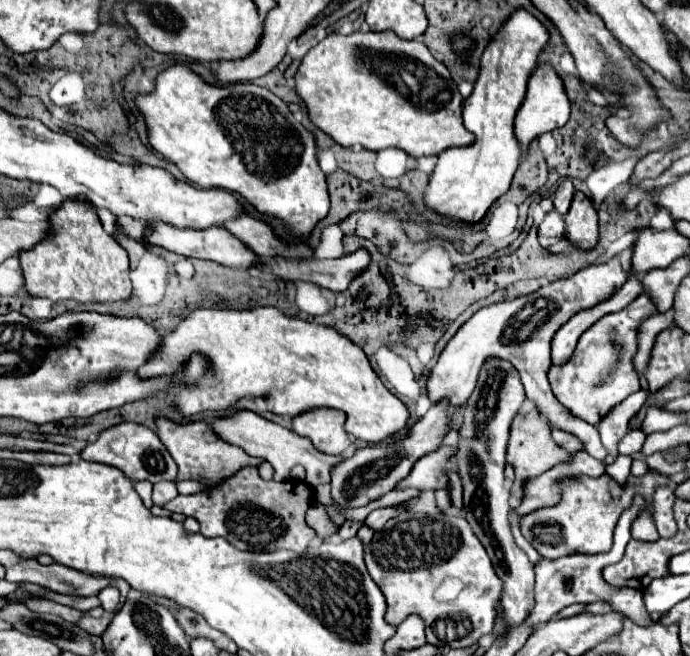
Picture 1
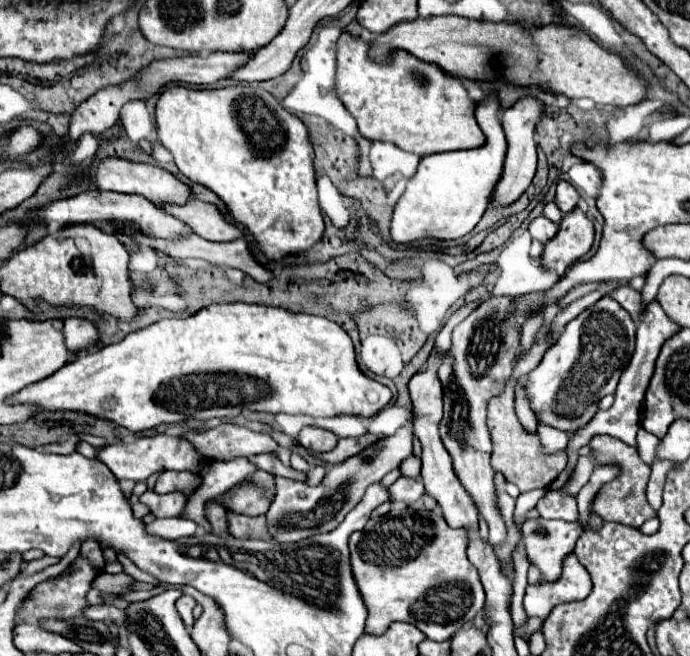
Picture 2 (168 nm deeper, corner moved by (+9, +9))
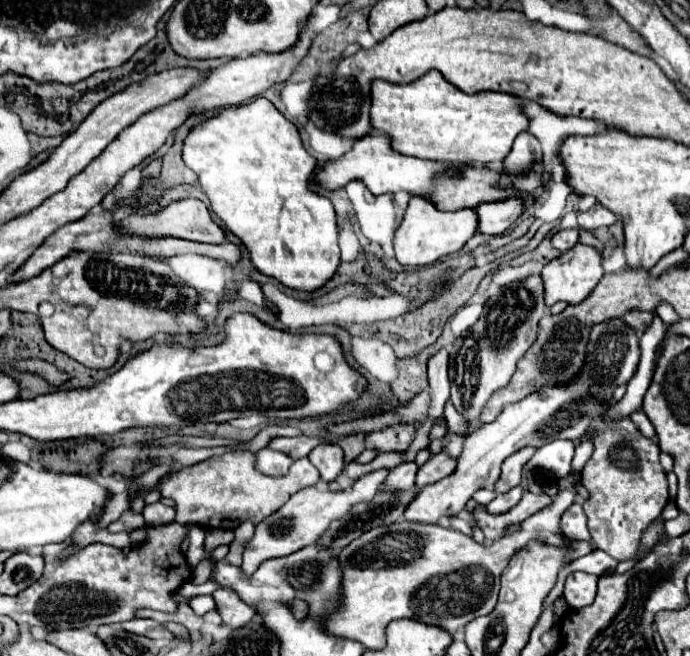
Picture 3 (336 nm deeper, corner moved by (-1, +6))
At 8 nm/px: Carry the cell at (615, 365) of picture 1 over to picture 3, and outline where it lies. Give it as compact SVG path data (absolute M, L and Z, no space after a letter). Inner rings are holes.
M612 319L592 327L590 343L588 343L588 359L578 375L578 379L570 381L568 385L558 387L544 387L526 399L506 405L502 413L488 425L478 427L466 437L466 445L462 455L458 457L456 471L446 479L428 485L420 491L420 495L408 505L404 517L406 521L414 523L438 523L440 517L458 515L474 491L492 487L498 479L500 465L506 457L520 451L522 447L542 447L556 439L580 439L592 419L596 419L604 403L612 397L612 391L620 383L628 383L636 373L636 365L640 359L640 345L638 333L630 329L622 319Z

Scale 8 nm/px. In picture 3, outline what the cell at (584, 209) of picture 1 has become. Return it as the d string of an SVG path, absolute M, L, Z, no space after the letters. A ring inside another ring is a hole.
M578 243L570 251L562 253L558 259L550 261L542 271L544 289L546 289L546 307L552 307L556 301L566 301L568 305L582 303L582 299L586 299L586 295L590 295L590 291L598 285L598 281L604 275L600 261L602 261L602 255L594 247L588 247L582 243Z

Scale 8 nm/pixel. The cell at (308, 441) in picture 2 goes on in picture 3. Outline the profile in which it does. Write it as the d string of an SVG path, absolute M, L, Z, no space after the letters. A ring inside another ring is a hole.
M318 445L308 455L308 459L320 471L320 479L324 483L334 481L344 469L344 453L342 453L340 445Z

